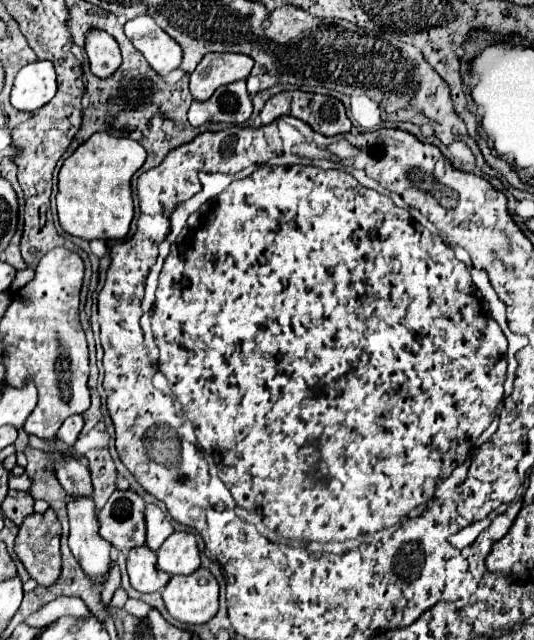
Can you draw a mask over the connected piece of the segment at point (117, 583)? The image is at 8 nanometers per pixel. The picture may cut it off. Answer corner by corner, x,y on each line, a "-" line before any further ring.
112,561
108,573
108,580
104,584
104,589
101,593
101,600
103,603
109,603
115,591
121,586
121,575
115,561

